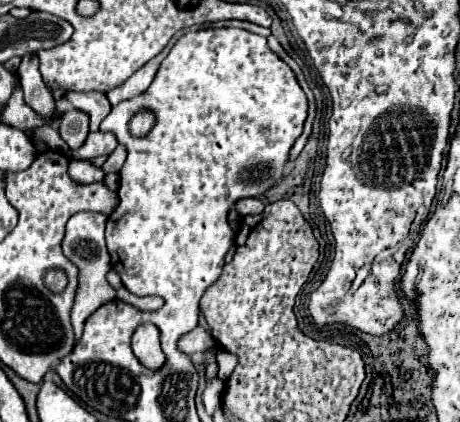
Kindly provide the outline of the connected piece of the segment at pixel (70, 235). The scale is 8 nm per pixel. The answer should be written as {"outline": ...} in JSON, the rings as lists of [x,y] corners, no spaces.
{"outline":[[[80,212],[74,214],[68,224],[66,224],[66,236],[62,242],[62,250],[64,256],[78,266],[78,290],[76,290],[76,298],[74,298],[74,306],[72,306],[72,330],[74,330],[74,340],[78,340],[82,336],[82,328],[86,318],[100,308],[102,304],[114,300],[114,288],[108,284],[106,274],[110,272],[110,254],[106,250],[106,242],[104,242],[104,214],[100,212]]]}

